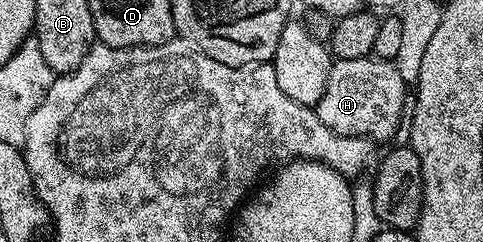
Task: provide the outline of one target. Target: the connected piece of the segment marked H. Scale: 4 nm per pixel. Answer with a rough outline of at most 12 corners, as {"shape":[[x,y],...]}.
{"shape":[[334,60],[319,119],[385,141],[406,112],[392,61]]}

